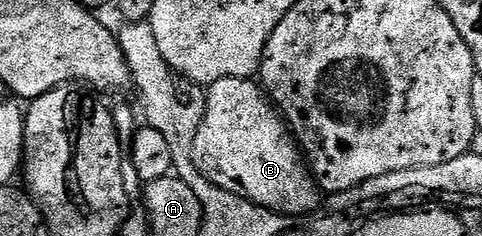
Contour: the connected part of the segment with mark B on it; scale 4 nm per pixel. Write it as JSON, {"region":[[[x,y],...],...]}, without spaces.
{"region":[[[227,78],[207,87],[206,112],[198,128],[198,136],[194,136],[192,158],[215,186],[276,214],[307,216],[322,205],[322,191],[288,123],[272,99],[251,78]]]}

